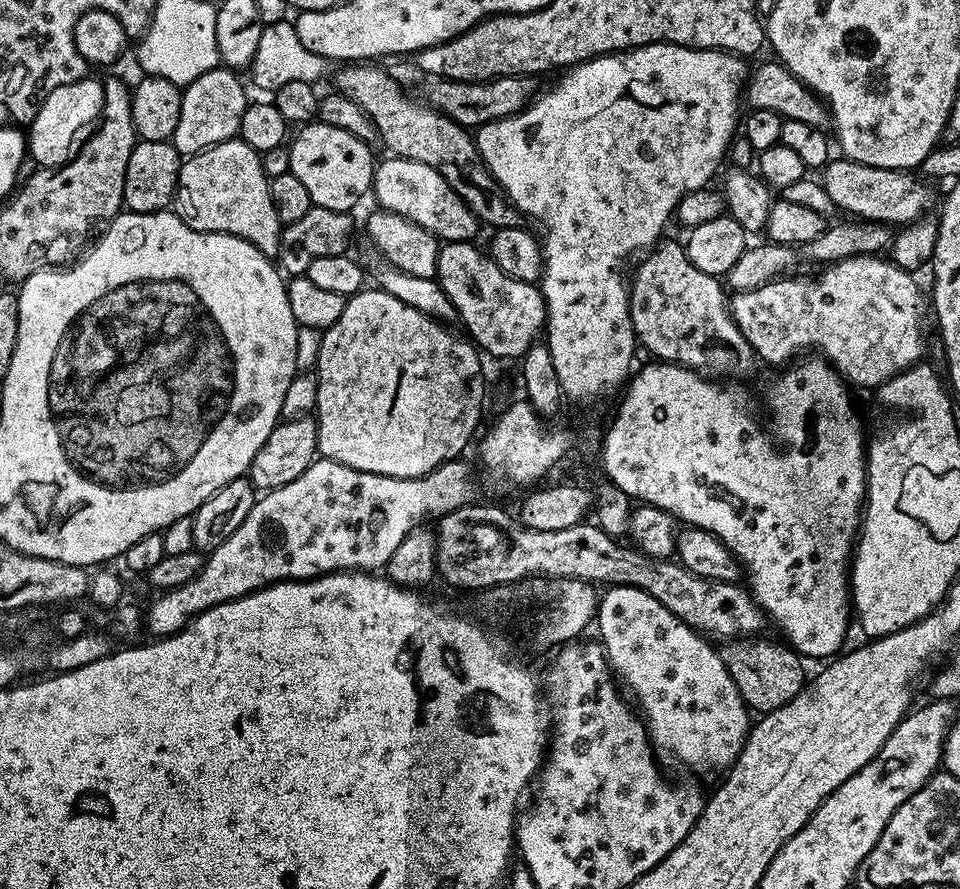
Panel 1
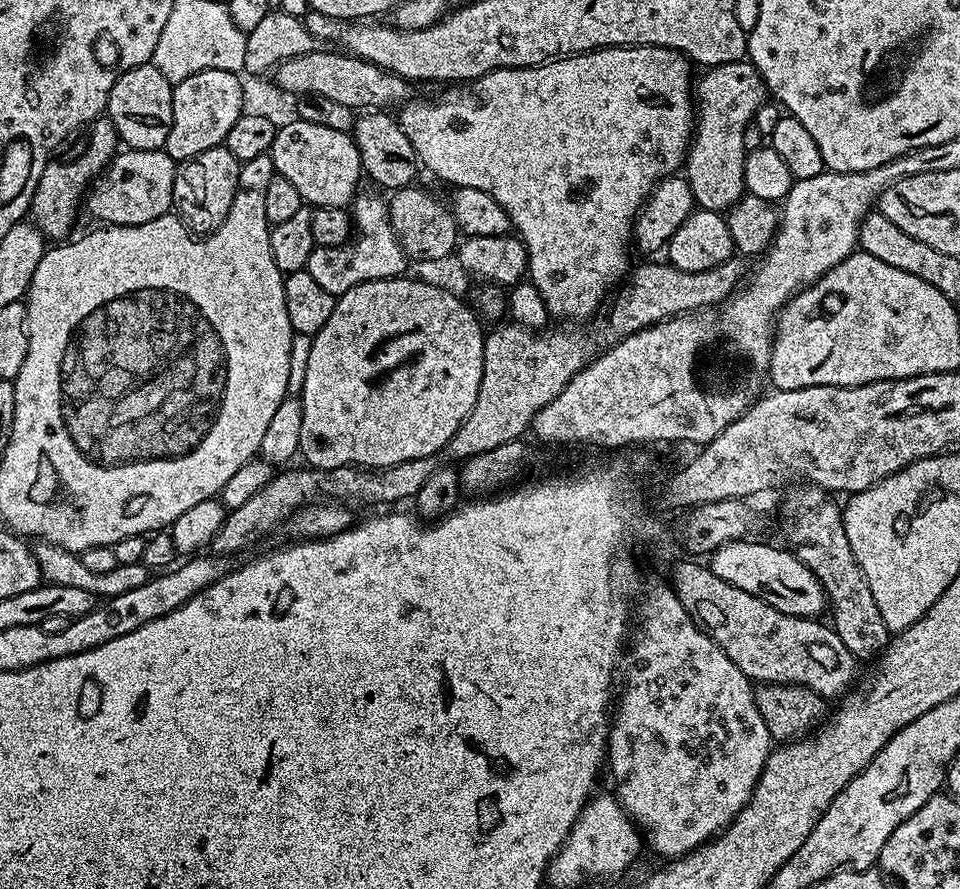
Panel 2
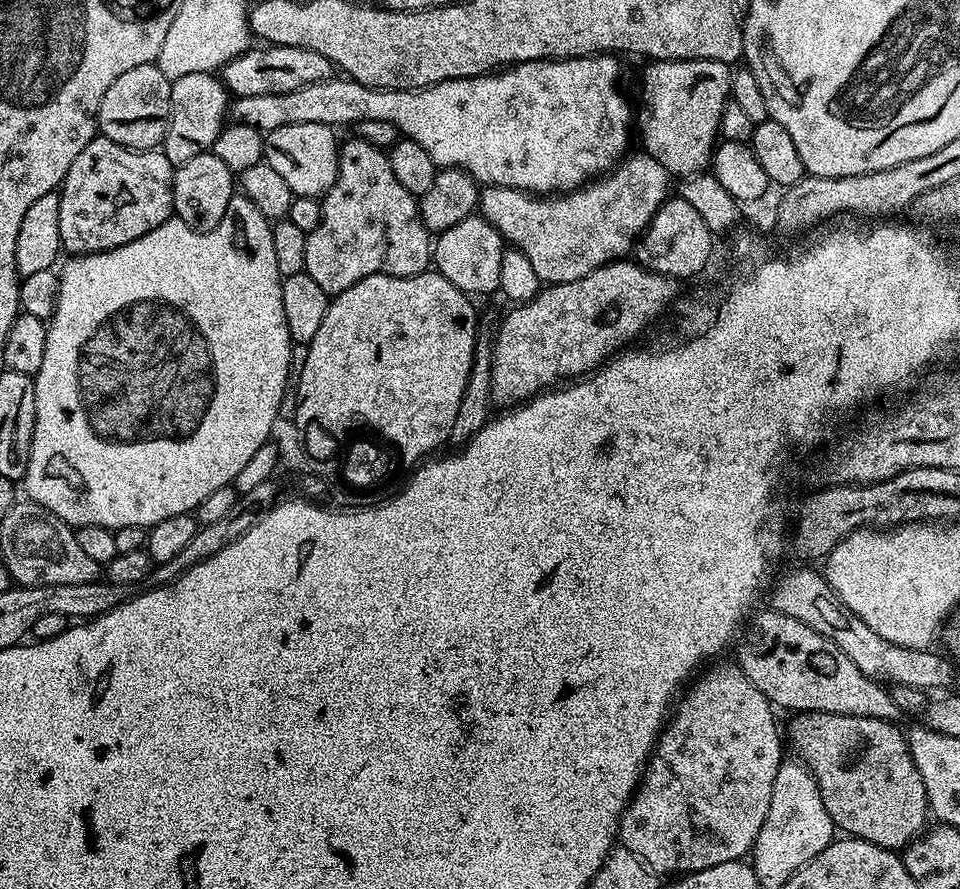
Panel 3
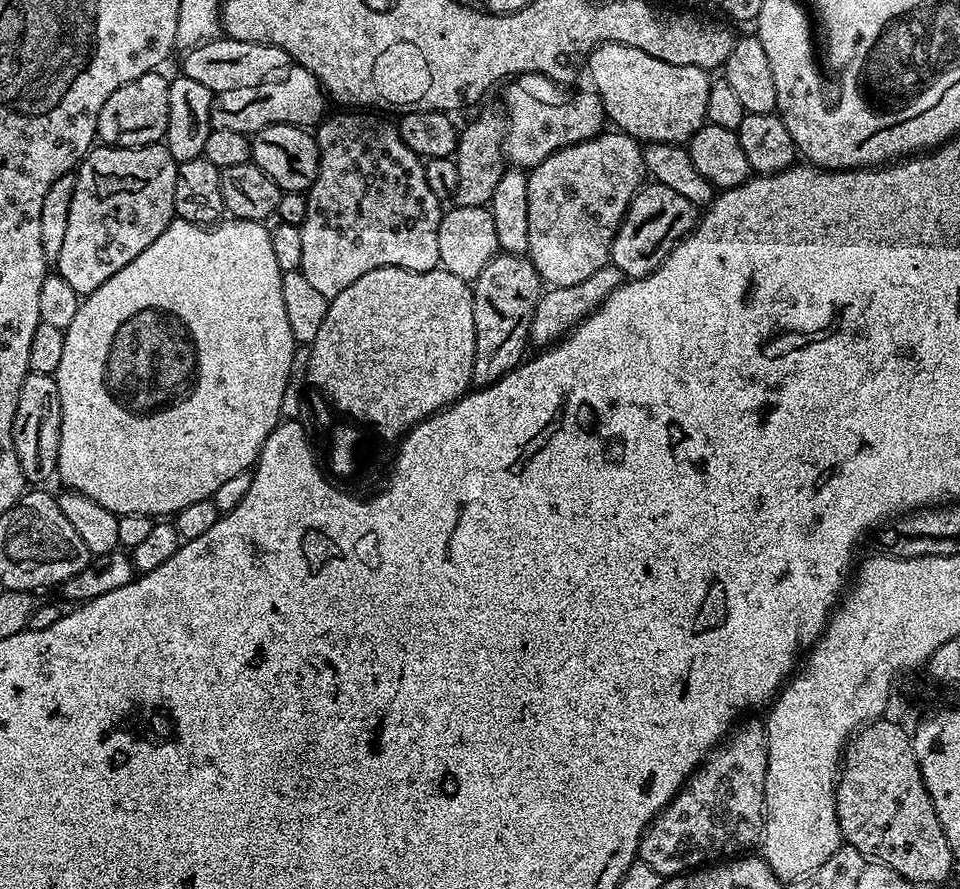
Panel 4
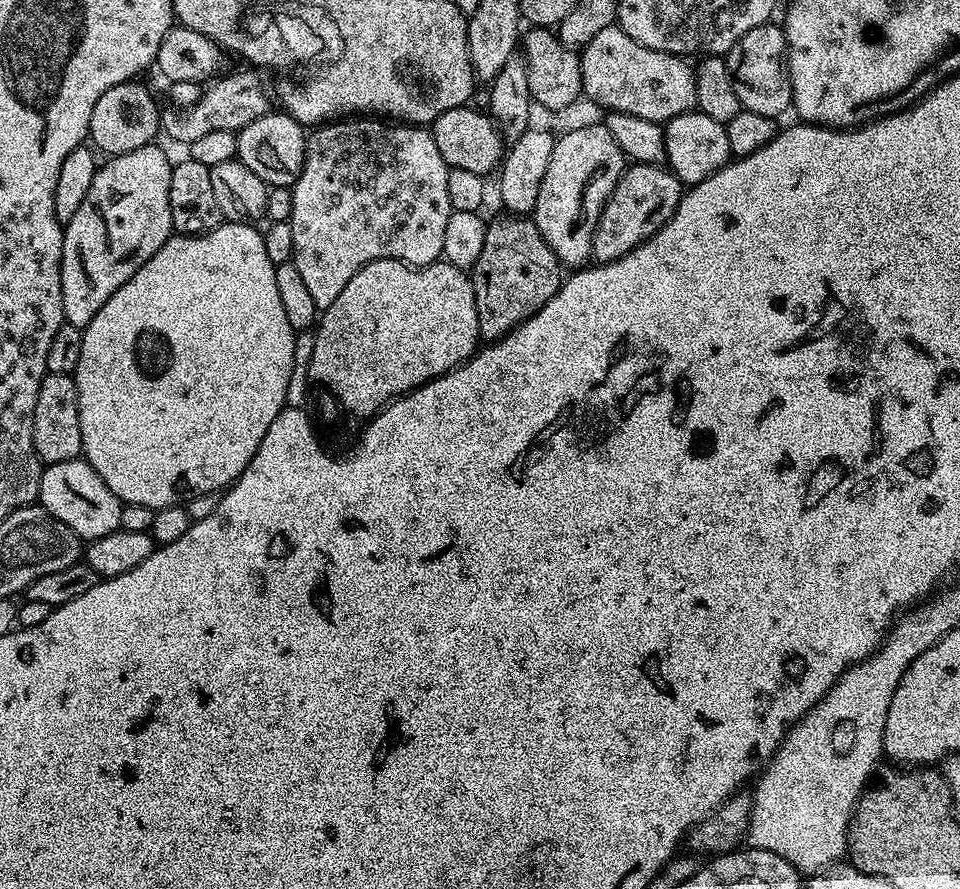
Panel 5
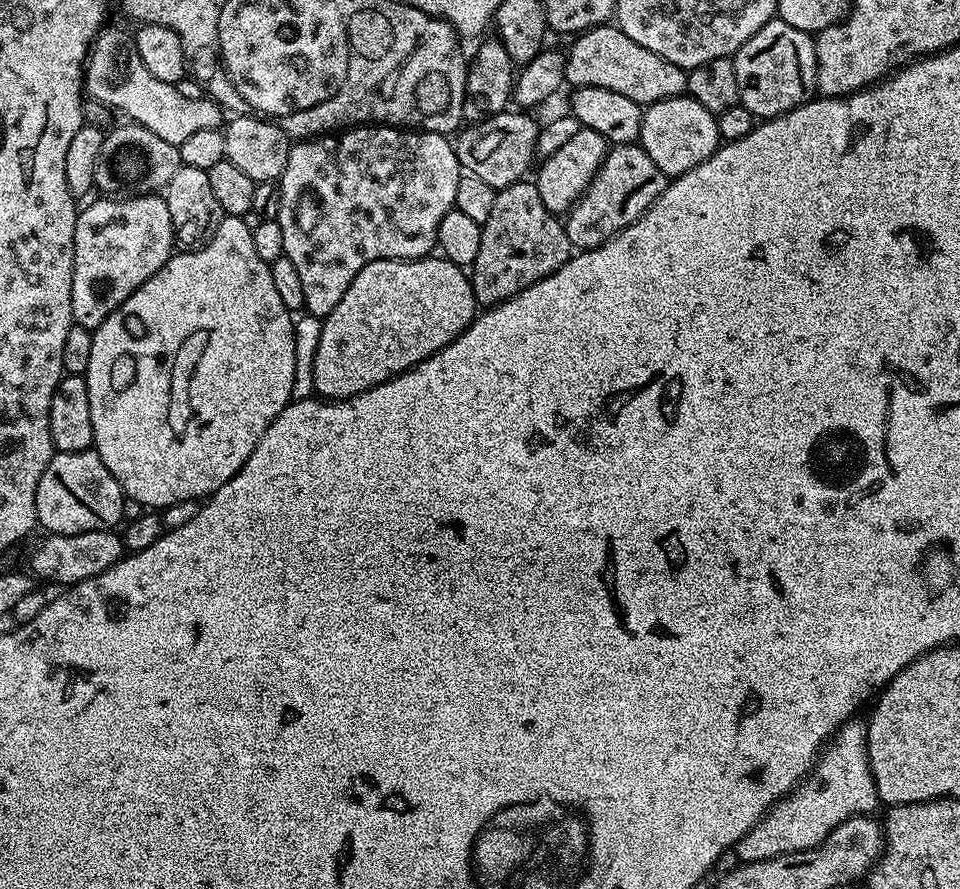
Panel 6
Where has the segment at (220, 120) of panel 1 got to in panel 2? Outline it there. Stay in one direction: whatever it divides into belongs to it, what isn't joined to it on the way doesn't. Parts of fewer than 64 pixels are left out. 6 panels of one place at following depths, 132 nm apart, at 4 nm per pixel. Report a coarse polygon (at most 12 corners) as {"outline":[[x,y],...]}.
{"outline":[[206,69],[173,87],[163,151],[219,148],[244,115],[242,79]]}

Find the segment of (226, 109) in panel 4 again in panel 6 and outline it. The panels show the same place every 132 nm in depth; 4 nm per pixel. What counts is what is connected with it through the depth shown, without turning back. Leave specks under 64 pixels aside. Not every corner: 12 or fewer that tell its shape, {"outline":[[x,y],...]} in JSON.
{"outline":[[105,26],[82,72],[93,101],[179,145],[220,128],[217,101],[182,98]]}

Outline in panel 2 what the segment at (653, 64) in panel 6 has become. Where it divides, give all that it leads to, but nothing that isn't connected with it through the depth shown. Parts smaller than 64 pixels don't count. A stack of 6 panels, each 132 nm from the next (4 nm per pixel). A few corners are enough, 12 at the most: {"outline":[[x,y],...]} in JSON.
{"outline":[[747,59],[694,84],[682,165],[697,205],[745,195],[744,129],[766,103]]}

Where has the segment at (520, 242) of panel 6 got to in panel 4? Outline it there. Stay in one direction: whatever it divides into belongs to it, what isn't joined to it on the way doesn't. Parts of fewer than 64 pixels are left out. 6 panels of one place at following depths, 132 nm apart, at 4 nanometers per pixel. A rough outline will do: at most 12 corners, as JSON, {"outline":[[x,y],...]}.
{"outline":[[497,254],[471,281],[472,384],[530,348],[542,281],[527,255]]}

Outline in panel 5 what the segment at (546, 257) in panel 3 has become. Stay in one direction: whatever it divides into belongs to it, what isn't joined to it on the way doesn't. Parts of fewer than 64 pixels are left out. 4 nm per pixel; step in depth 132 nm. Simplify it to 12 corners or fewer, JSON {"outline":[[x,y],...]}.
{"outline":[[603,123],[555,137],[530,219],[561,265],[589,263],[625,167]]}

